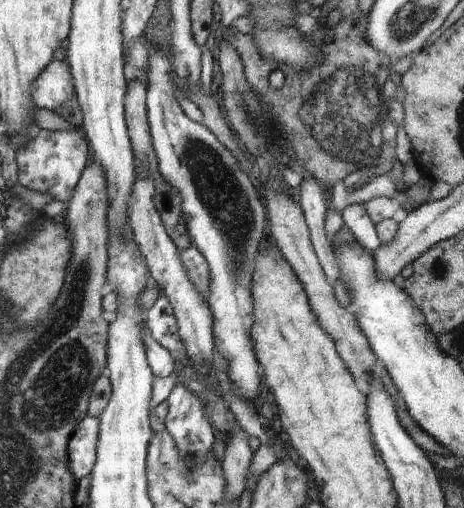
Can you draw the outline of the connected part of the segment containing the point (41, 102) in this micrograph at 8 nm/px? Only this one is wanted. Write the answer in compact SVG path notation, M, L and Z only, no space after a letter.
M53 61L35 83L36 107L55 112L72 103L72 97L76 97L76 91L71 68L64 61Z

